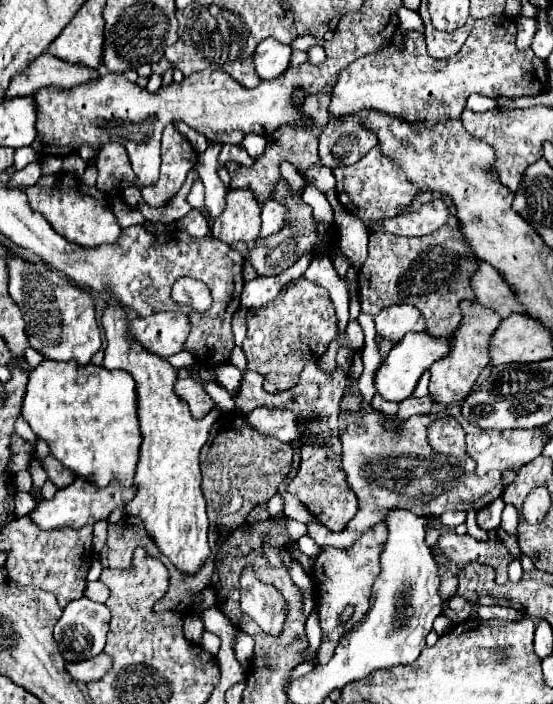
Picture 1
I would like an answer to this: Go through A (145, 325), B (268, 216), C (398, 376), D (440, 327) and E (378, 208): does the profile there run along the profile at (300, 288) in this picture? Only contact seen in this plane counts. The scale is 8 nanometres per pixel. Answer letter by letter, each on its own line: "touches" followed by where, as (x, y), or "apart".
A: apart
B: apart
C: apart
D: apart
E: apart

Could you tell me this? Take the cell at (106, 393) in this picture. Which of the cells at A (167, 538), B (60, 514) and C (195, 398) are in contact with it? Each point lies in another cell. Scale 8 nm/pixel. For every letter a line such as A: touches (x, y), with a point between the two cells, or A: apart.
A: touches (137, 413)
B: touches (105, 486)
C: apart

